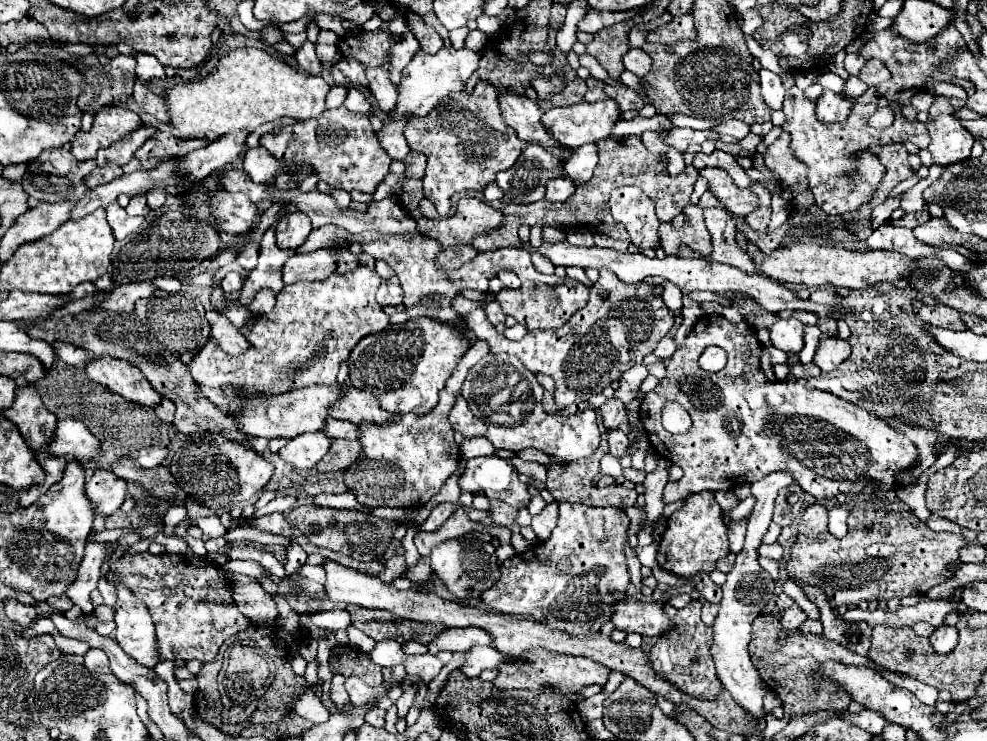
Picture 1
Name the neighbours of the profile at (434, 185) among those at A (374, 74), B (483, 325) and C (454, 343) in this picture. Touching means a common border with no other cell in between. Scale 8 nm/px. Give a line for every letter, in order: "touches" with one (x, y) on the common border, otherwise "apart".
A: apart
B: apart
C: apart

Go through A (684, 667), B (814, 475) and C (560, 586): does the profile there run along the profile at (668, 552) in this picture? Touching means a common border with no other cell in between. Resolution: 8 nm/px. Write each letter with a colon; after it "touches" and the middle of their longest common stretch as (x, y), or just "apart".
A: apart
B: touches (698, 492)
C: apart

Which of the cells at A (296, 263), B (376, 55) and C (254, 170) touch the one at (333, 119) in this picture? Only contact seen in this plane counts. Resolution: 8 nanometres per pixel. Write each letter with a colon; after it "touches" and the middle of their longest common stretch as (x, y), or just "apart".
A: apart
B: apart
C: touches (275, 158)

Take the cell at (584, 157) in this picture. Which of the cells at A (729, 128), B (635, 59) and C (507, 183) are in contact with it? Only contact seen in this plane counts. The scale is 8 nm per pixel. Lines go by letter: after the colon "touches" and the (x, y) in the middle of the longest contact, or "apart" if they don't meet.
A: apart
B: apart
C: touches (563, 168)

